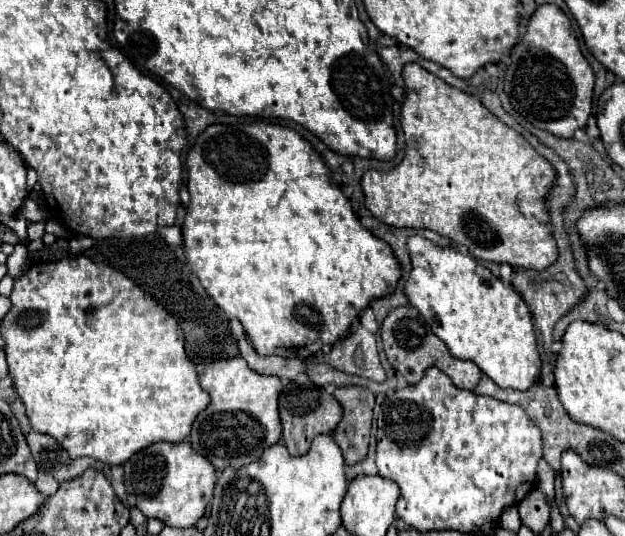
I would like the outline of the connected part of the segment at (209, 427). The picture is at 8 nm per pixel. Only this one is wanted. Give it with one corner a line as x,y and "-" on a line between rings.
234,357
212,361
200,373
200,385
206,387
210,405
194,421
190,445
206,457
216,471
248,465
260,459
262,451
280,439
282,427
278,417
278,395
282,391
282,381
278,377
258,375
242,357

